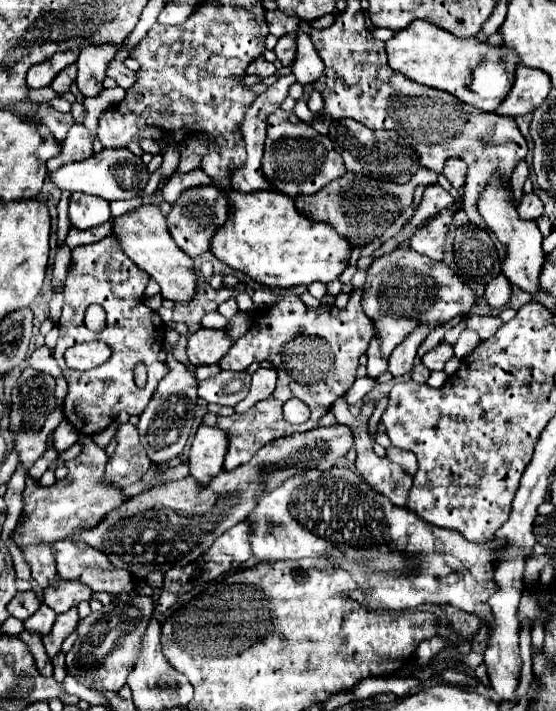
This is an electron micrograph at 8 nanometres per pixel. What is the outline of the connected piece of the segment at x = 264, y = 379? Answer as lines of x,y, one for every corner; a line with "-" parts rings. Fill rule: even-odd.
259,368
253,374
249,394
245,396
243,402
239,402
235,406
235,412
247,412
255,402
265,400
267,396
271,396
271,392
275,390
275,380
277,380
277,370
275,368

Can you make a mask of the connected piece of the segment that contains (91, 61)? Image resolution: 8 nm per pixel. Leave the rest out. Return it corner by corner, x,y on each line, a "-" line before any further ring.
87,46
81,48
79,60
77,60
77,88
83,96
95,98
103,90
103,80
107,78
107,64
113,60
115,52
119,48
113,46

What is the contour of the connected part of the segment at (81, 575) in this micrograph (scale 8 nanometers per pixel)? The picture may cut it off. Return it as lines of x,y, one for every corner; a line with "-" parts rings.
61,540
53,544
57,574
65,580
81,580
93,592
129,592
135,588
133,578
127,570
117,570
97,548
87,548
87,544
71,544

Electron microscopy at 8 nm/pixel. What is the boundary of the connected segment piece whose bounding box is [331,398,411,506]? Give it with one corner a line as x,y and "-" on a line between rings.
339,398
332,406
337,422
347,423
353,430
353,436
355,438
355,450
357,450
357,460
355,460
355,468
361,472
361,476
367,480
367,484
371,484
371,488
375,488
375,492
379,492
381,496
387,496
395,506
405,506
407,504
407,492
411,490
411,474
403,472
403,468
399,468
397,464
393,464
391,460
387,458
379,458
375,452
373,452
373,442
371,442
371,436
368,432
367,420
371,418
373,414
373,408
375,408
375,402
367,402
363,408
361,408
361,414
359,416
353,416
348,409
348,404
343,398

